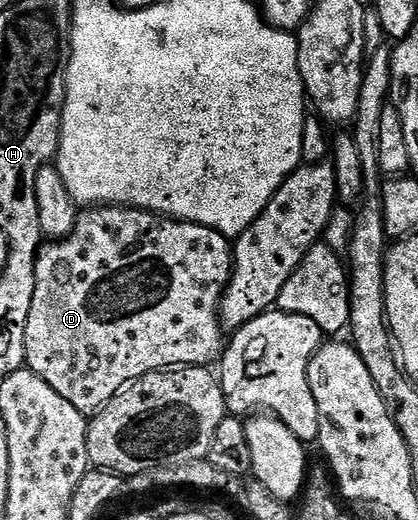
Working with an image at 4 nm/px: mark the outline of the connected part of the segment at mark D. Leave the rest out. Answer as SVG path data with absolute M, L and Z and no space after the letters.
M90 206L77 213L74 228L62 240L51 239L43 243L36 258L36 294L32 294L32 310L28 310L28 330L24 338L26 368L35 372L60 398L72 402L76 410L93 414L102 408L115 394L128 384L133 384L149 372L160 372L183 366L210 366L224 351L224 329L220 319L222 293L234 273L234 250L231 241L203 224L187 220L175 220L160 216L157 212L145 212L142 208L125 206Z

